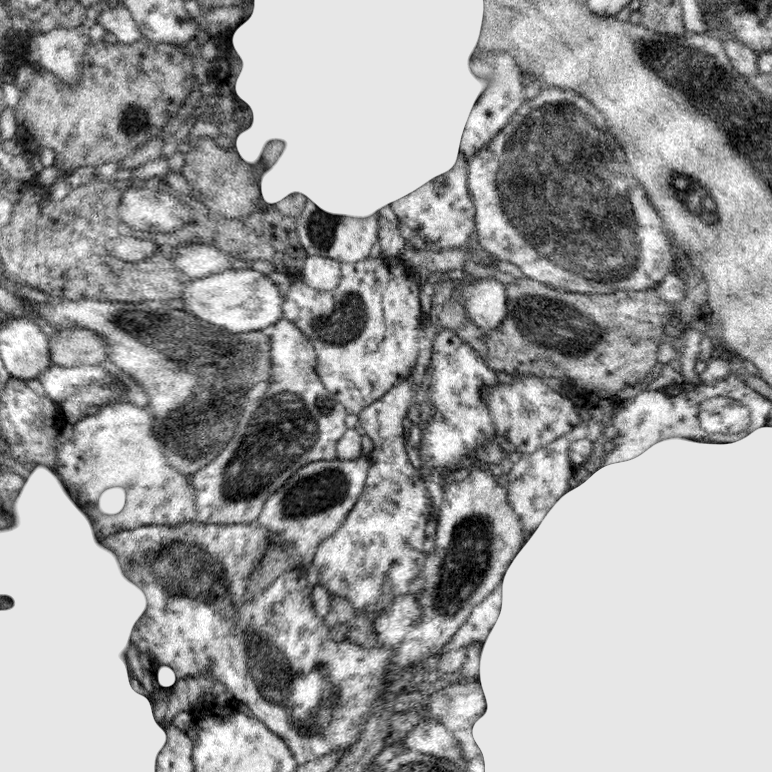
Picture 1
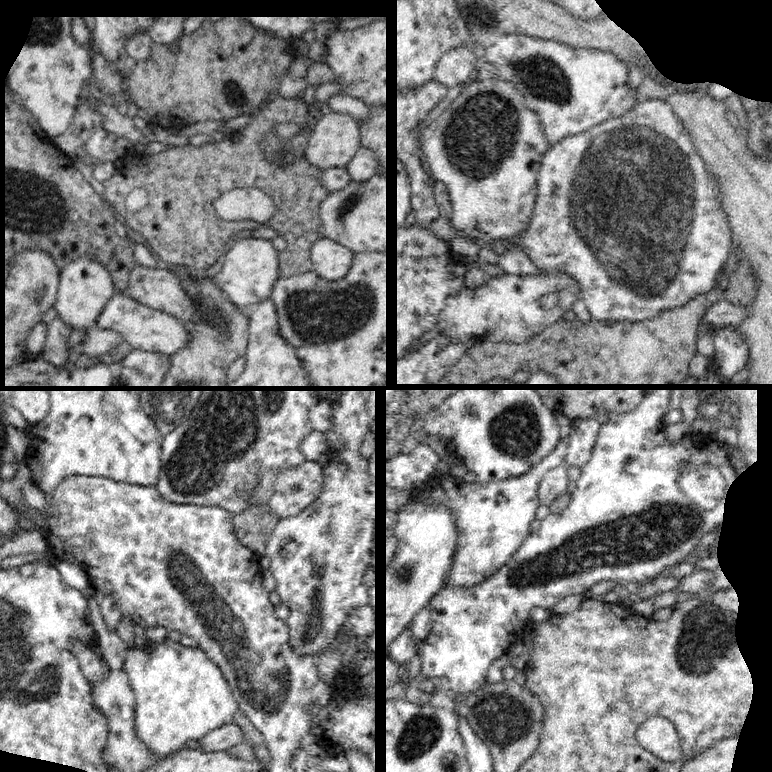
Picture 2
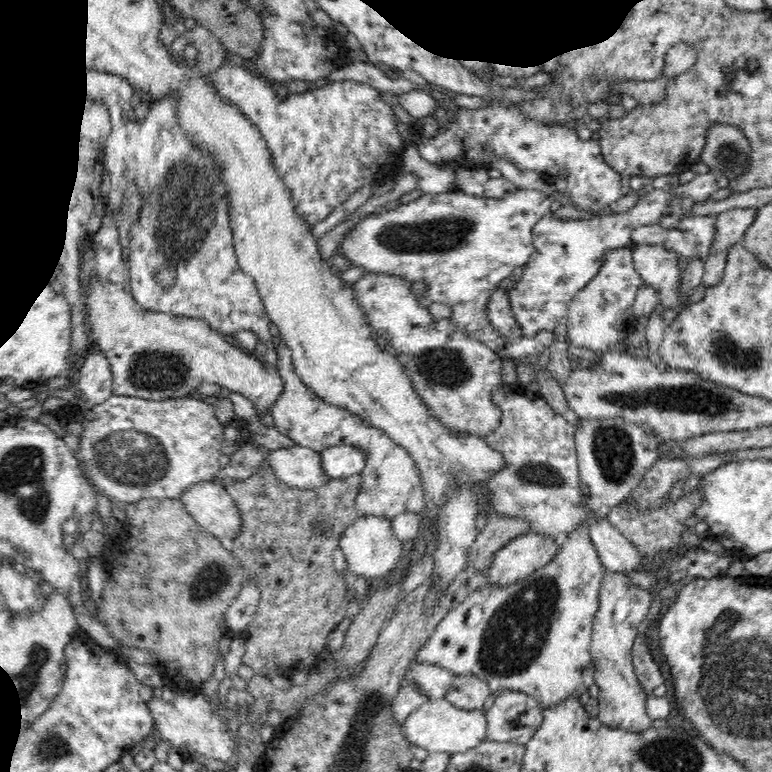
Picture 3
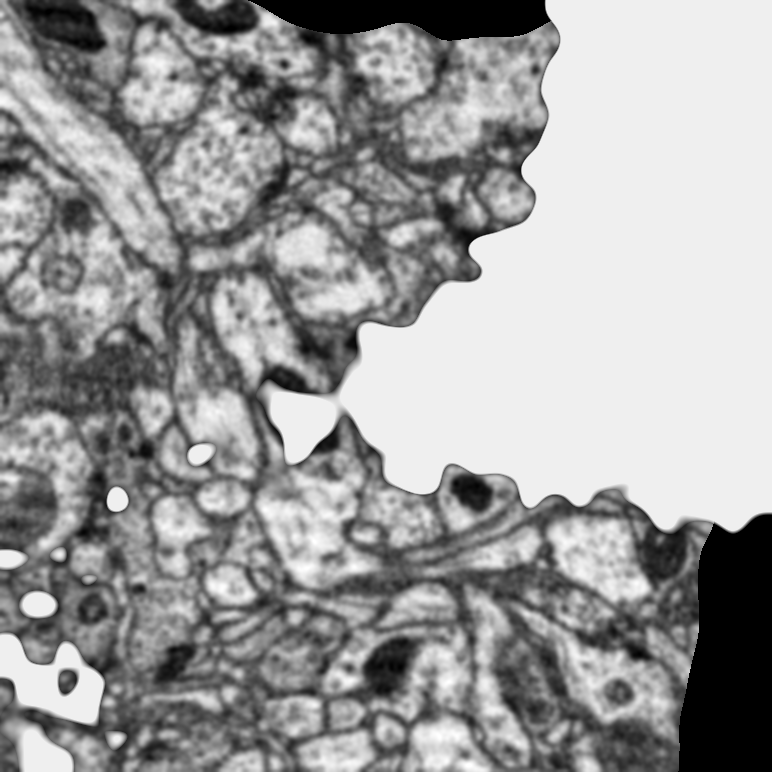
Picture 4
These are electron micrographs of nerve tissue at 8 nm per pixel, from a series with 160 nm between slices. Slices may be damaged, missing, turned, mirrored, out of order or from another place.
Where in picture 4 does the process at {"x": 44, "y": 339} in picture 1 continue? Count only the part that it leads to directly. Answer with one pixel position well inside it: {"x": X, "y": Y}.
{"x": 337, "y": 756}

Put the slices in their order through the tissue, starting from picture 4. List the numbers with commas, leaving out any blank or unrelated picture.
4, 3, 2, 1

